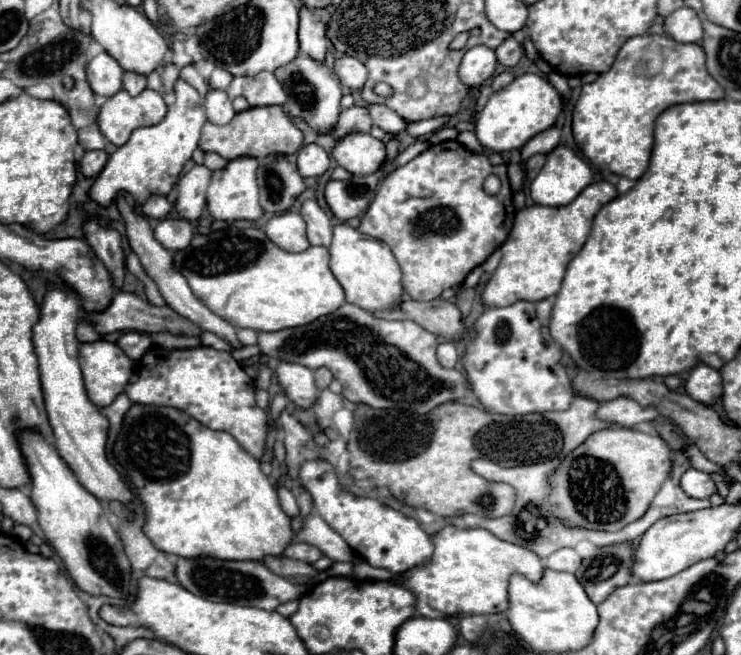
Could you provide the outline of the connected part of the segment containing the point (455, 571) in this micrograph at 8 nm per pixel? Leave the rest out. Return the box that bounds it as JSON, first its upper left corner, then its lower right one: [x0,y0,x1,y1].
[402,526,546,618]

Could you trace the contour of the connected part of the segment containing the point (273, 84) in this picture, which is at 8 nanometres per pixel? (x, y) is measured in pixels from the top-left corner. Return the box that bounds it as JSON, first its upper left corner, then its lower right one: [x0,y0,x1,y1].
[226,72,286,106]

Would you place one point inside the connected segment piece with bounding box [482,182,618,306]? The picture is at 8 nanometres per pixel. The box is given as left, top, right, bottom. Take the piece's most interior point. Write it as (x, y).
(534, 258)

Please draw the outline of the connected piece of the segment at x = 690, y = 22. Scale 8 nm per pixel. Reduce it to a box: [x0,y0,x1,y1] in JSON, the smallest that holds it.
[664,8,702,42]

